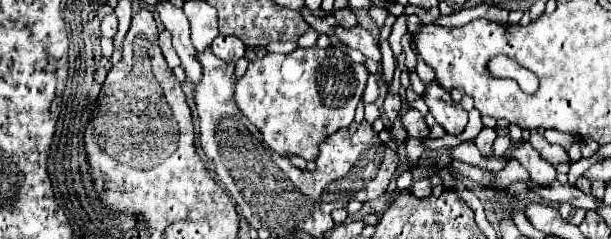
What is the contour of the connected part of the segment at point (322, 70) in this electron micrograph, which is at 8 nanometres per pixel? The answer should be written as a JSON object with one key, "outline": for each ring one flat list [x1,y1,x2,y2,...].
{"outline":[[333,46,325,50,297,48,291,54,267,54,259,60,251,60,247,72,243,74,243,78,239,78,235,86,235,100,243,116,263,132,263,138,271,150,279,152,281,156,297,154,309,162,315,160,317,146,323,136,329,136,353,122,353,114,363,96,367,78,369,72,363,64,353,62,347,54]]}

